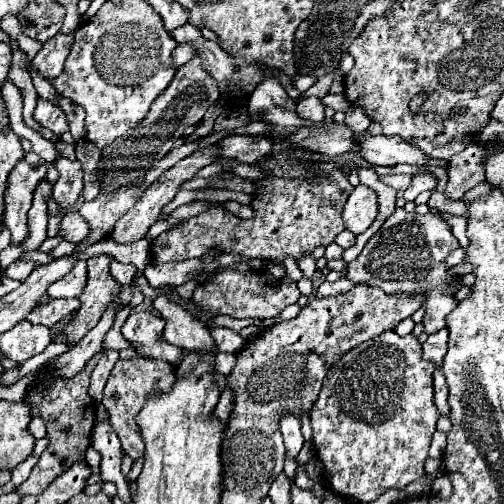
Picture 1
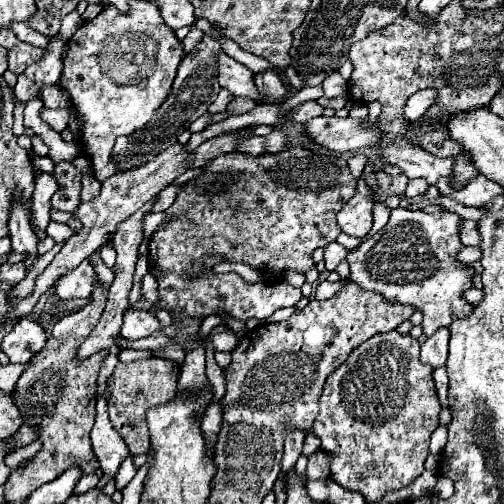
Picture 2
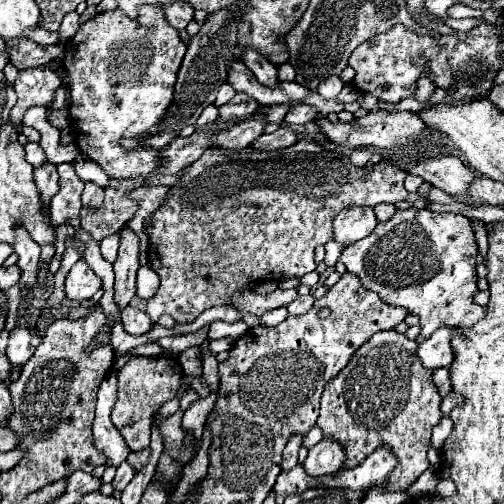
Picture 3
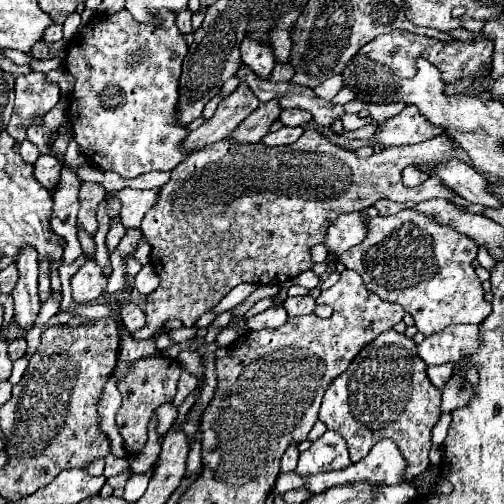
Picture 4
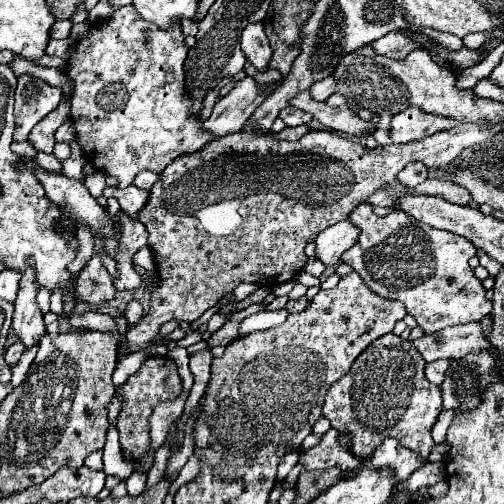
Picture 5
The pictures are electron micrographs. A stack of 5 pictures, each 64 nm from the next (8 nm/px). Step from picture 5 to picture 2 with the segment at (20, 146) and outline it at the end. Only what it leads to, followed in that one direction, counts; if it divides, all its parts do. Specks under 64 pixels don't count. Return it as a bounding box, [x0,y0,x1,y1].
[29,149,55,175]

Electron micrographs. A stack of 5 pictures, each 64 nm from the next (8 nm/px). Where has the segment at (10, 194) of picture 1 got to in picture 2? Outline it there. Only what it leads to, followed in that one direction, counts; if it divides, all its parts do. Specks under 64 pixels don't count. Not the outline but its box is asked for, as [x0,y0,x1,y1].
[8,208,38,270]

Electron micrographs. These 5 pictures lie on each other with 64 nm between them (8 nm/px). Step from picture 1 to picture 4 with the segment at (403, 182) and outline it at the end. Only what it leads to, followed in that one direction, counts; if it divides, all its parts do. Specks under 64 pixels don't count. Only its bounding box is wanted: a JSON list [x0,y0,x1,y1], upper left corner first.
[132,130,460,338]

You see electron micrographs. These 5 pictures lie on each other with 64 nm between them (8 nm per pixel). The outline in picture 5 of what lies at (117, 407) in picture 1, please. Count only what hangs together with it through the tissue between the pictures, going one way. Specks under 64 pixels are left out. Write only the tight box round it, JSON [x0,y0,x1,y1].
[118,356,182,464]

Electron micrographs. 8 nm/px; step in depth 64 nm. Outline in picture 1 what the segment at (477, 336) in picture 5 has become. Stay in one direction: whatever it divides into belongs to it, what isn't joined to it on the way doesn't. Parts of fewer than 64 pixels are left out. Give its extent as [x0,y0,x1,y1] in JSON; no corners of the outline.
[422,328,448,366]

